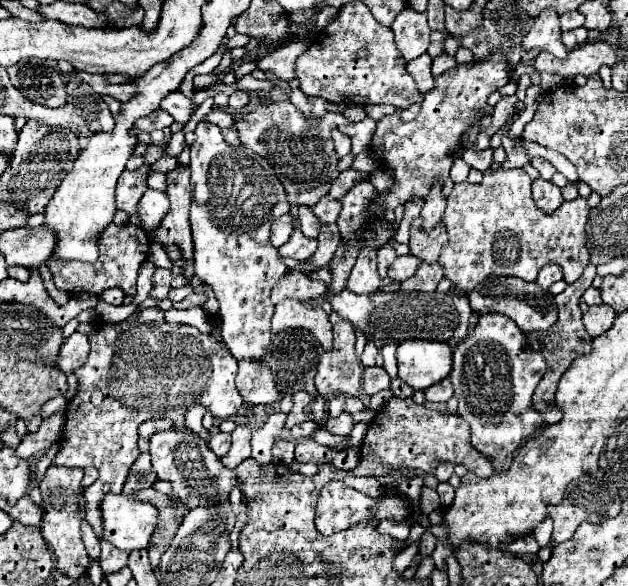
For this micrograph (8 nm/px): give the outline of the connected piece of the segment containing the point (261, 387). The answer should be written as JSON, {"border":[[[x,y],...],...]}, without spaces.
{"border":[[[244,361],[236,375],[236,387],[242,399],[248,403],[258,405],[278,401],[278,389],[266,365],[248,365],[248,361]]]}

